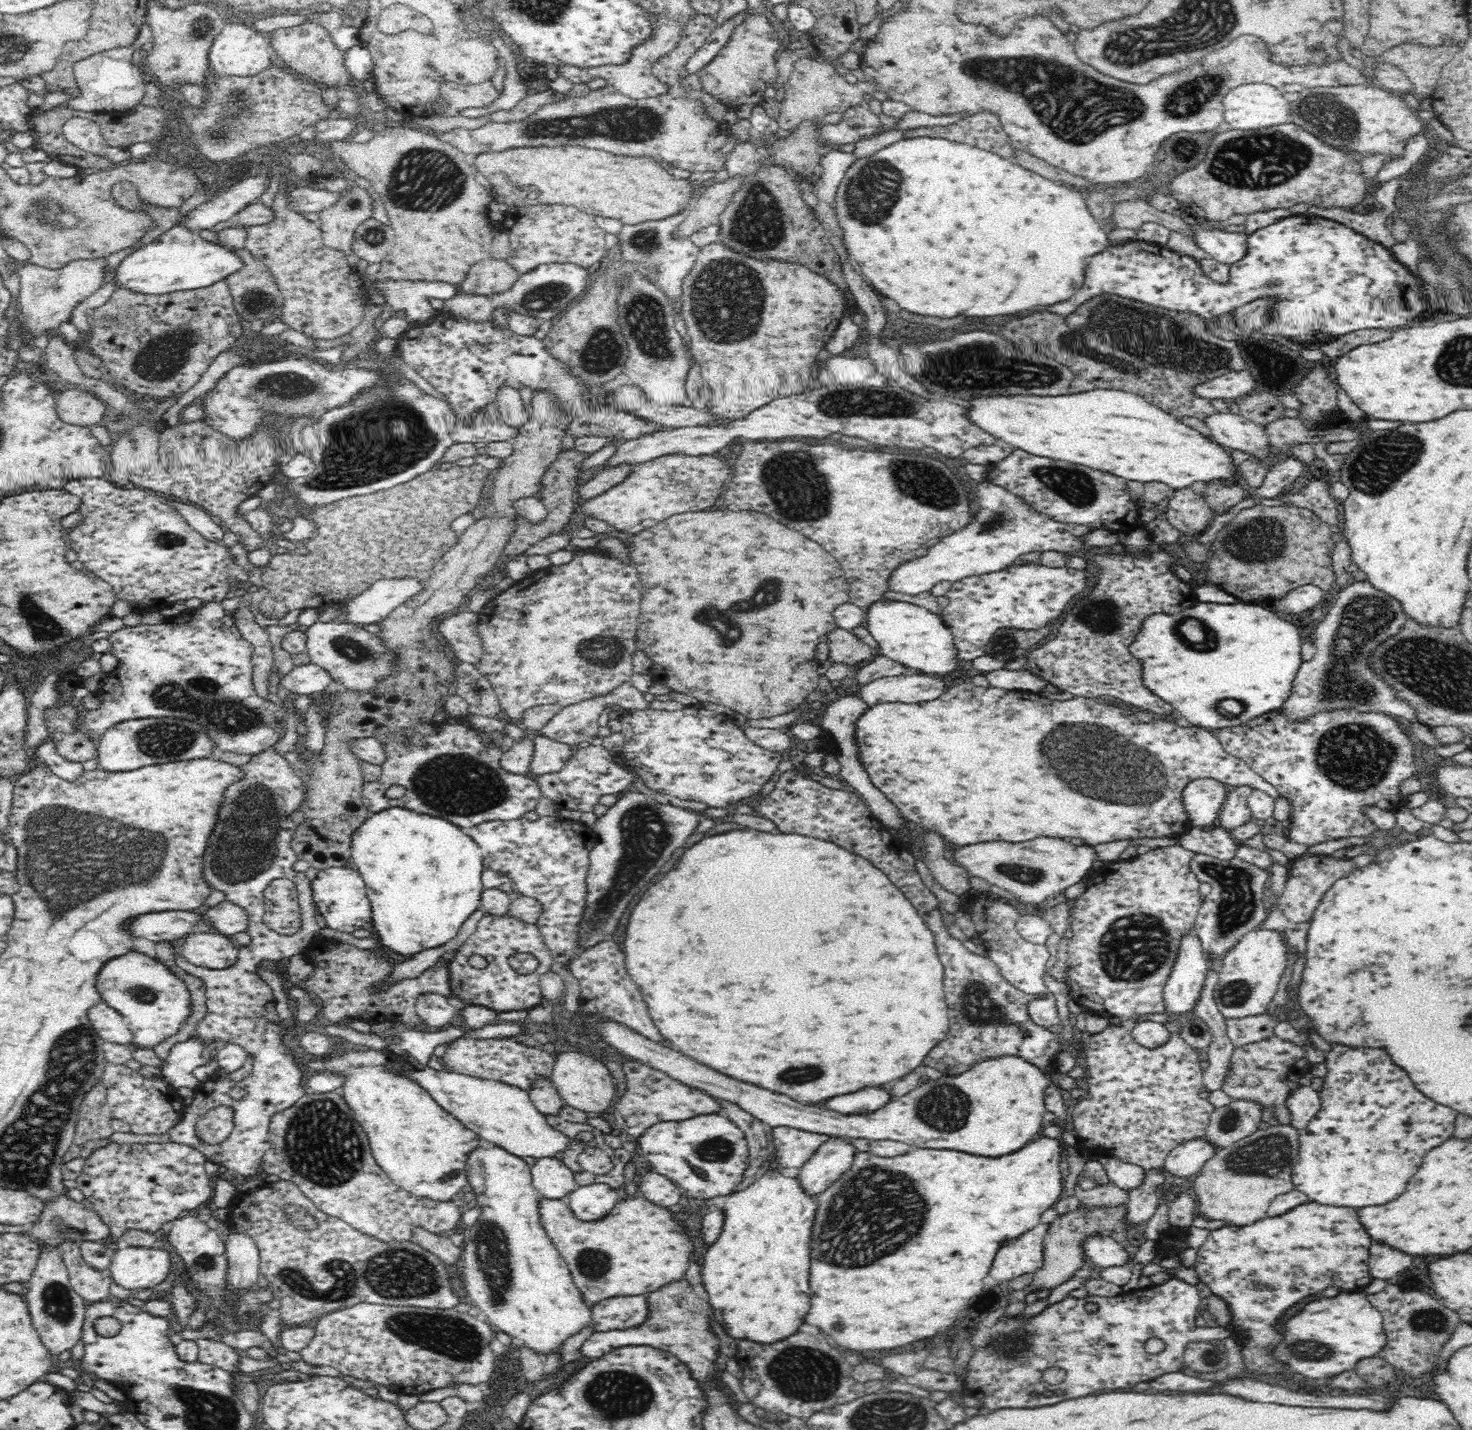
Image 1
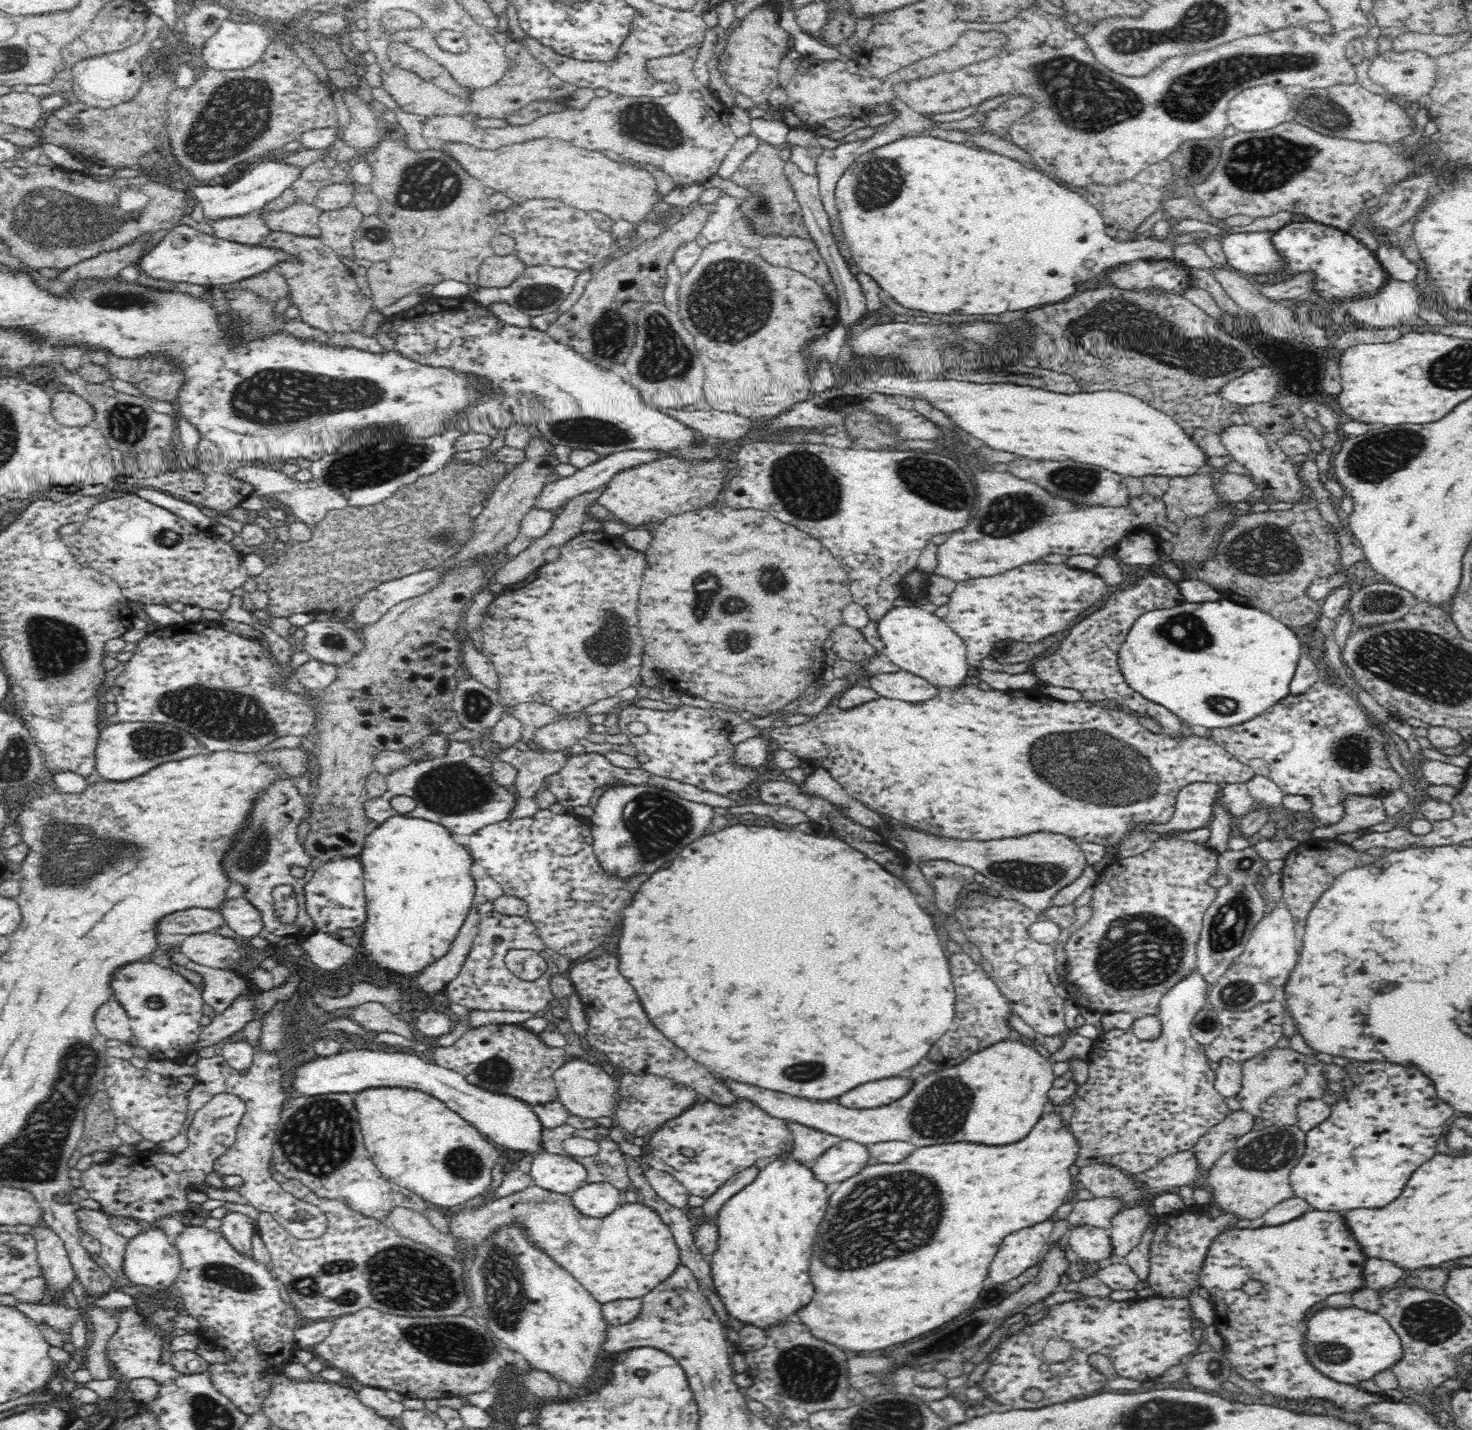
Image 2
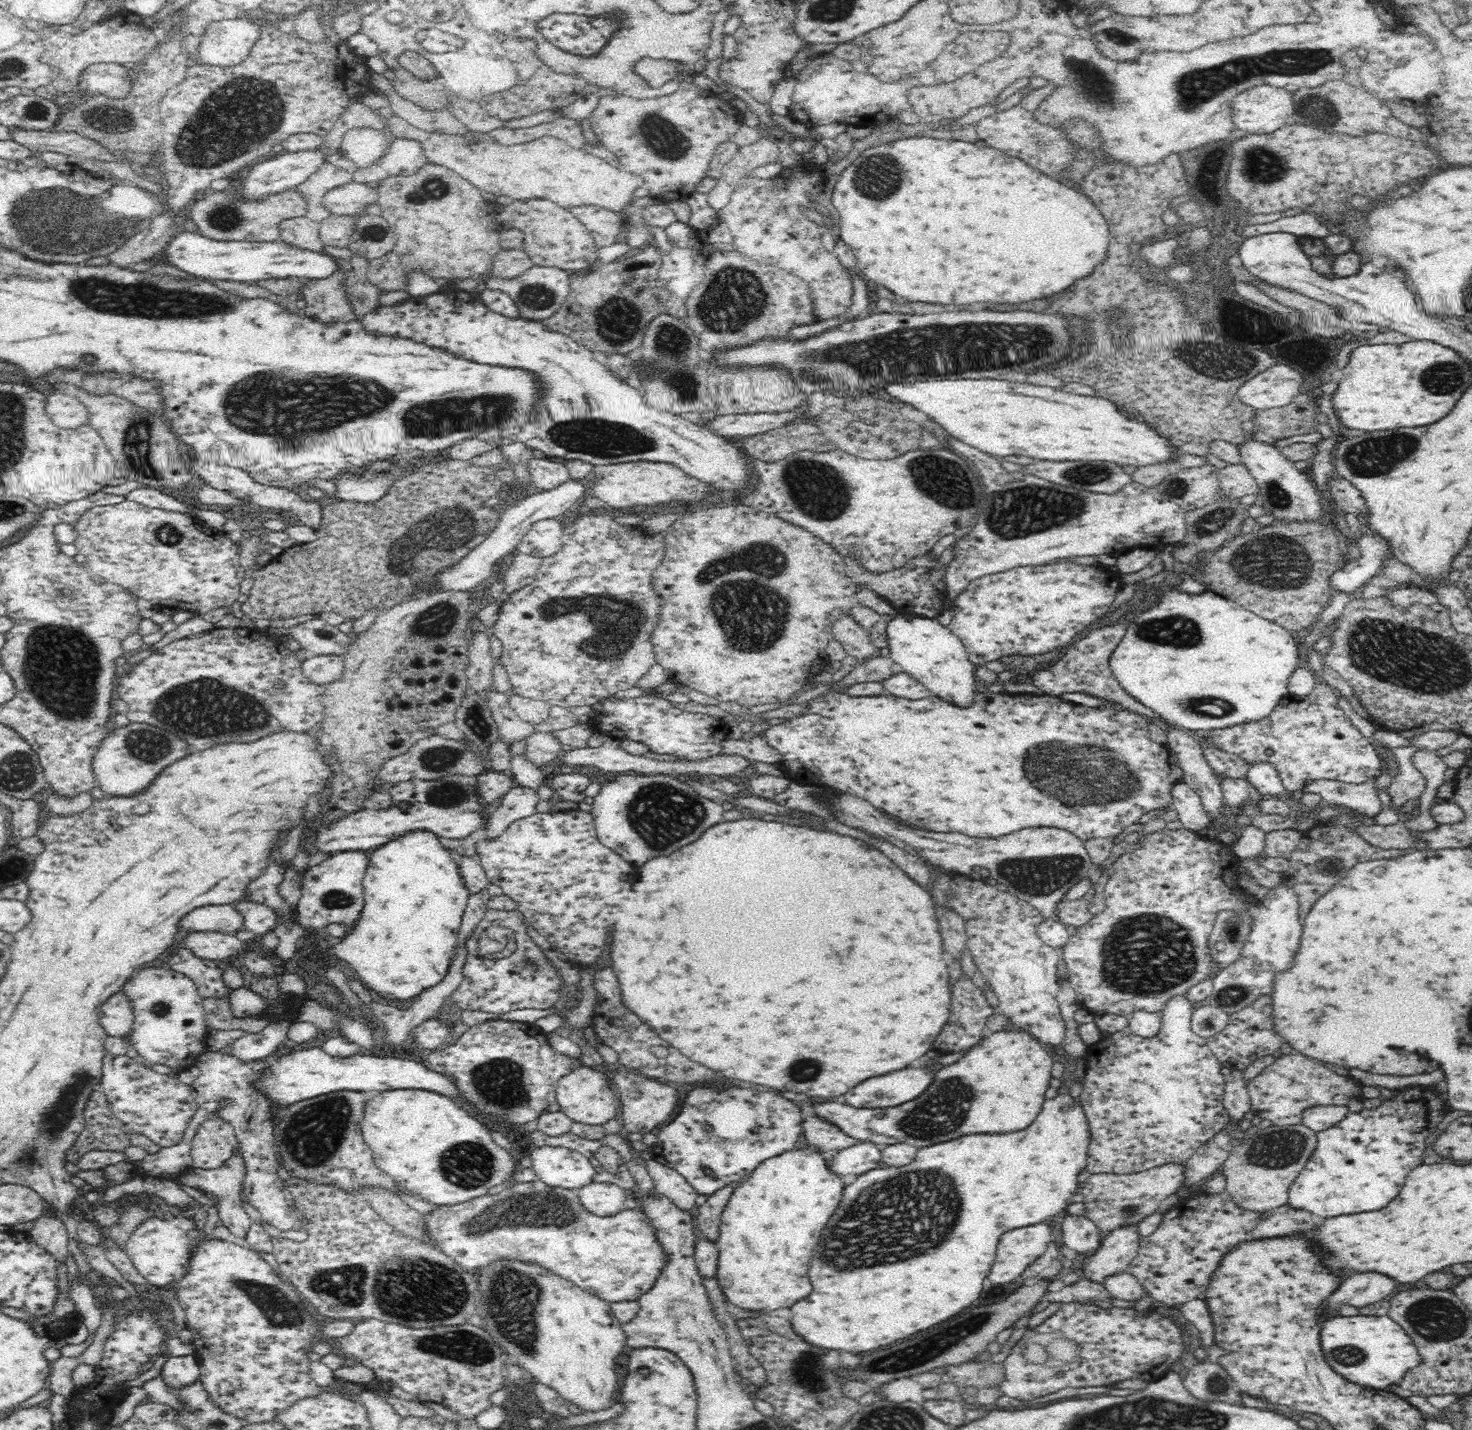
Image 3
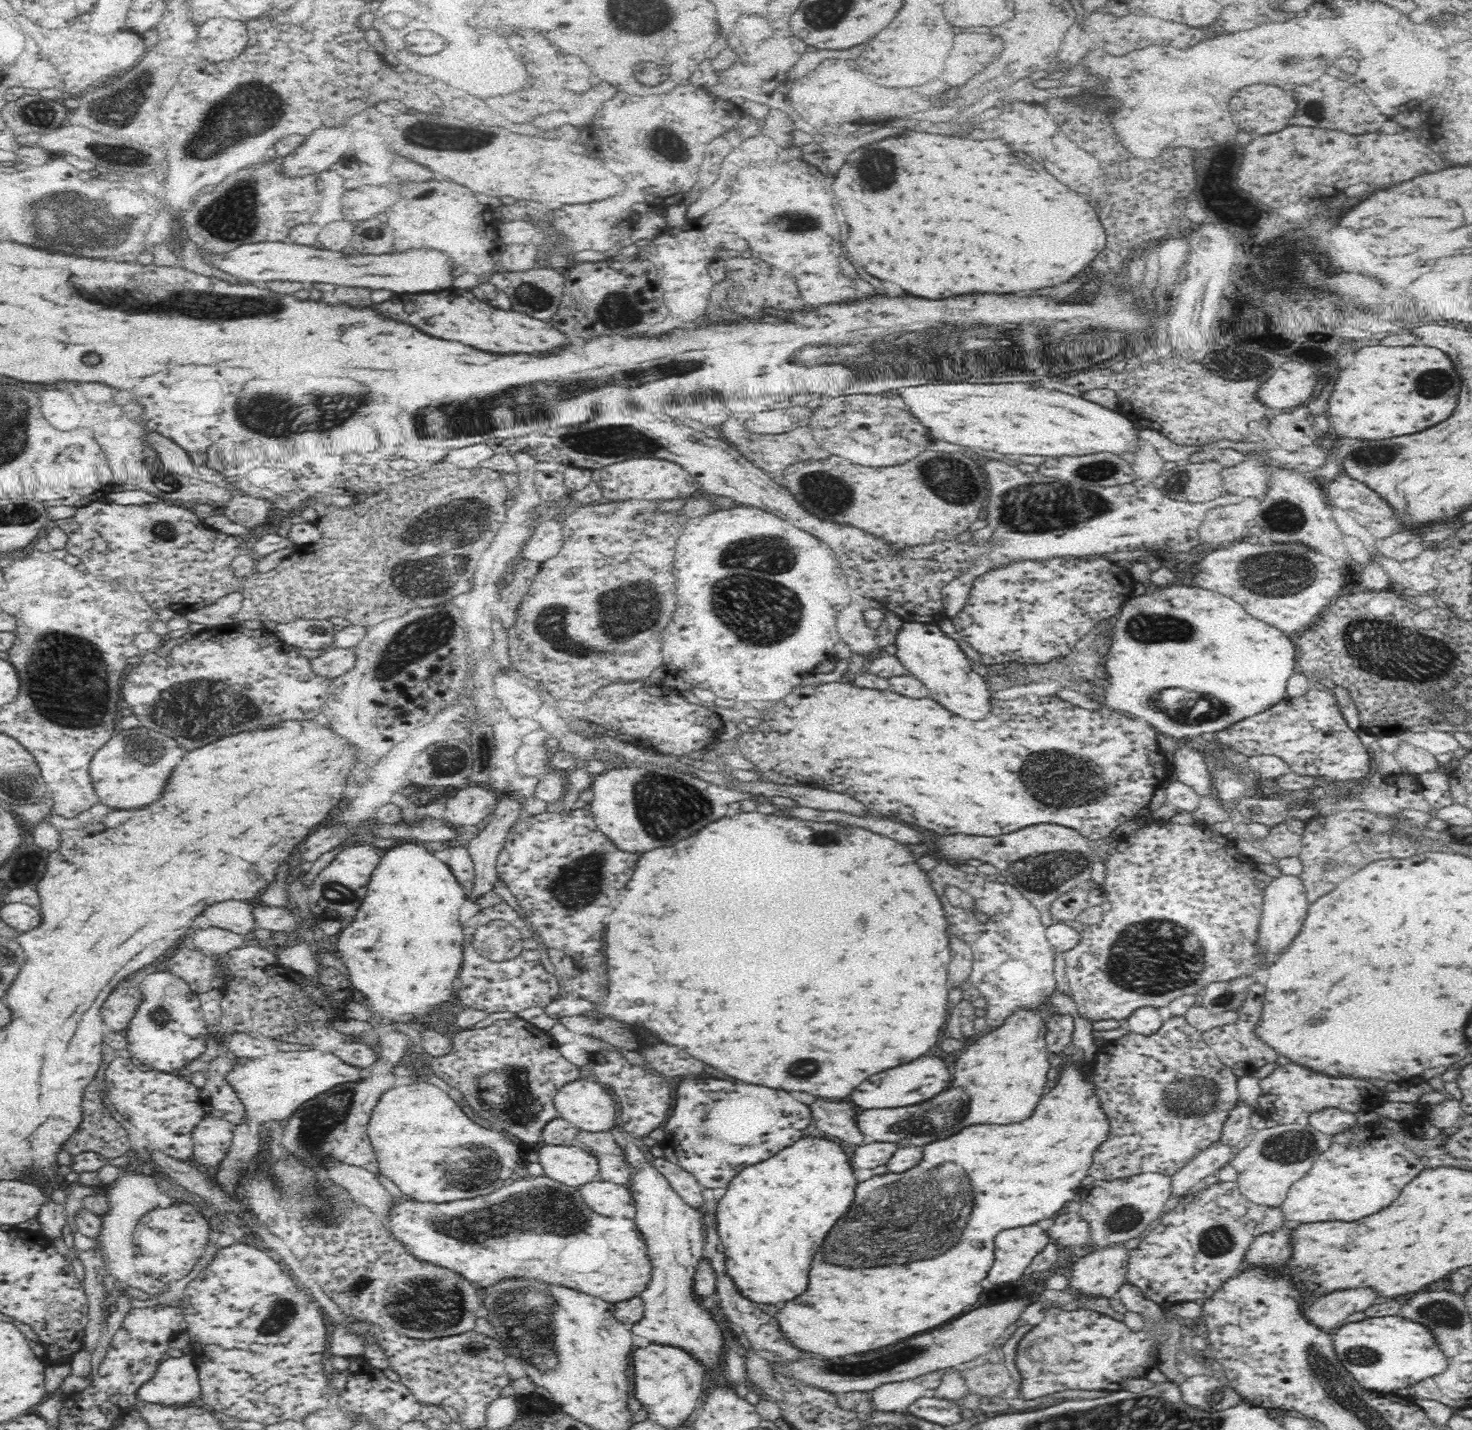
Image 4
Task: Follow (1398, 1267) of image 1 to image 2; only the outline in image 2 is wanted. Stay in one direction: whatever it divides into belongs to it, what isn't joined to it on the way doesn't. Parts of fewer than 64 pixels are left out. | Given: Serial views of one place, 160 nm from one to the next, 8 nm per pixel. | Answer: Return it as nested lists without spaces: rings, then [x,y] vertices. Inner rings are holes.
[[[1365,1259],[1361,1270],[1361,1279],[1364,1283],[1359,1286],[1359,1289],[1370,1288],[1378,1291],[1392,1288],[1394,1282],[1399,1283],[1402,1276],[1404,1271],[1392,1263],[1385,1260]]]

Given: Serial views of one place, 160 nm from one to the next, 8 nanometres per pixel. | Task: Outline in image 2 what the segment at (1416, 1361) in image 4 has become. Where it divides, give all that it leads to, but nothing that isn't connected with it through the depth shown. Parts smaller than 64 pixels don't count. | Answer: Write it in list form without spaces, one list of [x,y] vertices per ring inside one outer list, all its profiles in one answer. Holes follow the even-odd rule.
[[[1353,1305],[1338,1310],[1326,1308],[1317,1312],[1312,1320],[1308,1320],[1307,1357],[1324,1375],[1347,1385],[1355,1385],[1356,1382],[1374,1380],[1380,1372],[1397,1366],[1404,1358],[1404,1345],[1388,1320],[1377,1312],[1366,1311]]]

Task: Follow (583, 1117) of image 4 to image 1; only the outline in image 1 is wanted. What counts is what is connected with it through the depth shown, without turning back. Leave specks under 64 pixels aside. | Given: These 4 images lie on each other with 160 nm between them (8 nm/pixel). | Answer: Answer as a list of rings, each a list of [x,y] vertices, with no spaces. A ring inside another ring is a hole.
[[[576,1051],[557,1054],[550,1081],[565,1105],[578,1111],[606,1113],[614,1106],[616,1079],[600,1056],[585,1056]]]

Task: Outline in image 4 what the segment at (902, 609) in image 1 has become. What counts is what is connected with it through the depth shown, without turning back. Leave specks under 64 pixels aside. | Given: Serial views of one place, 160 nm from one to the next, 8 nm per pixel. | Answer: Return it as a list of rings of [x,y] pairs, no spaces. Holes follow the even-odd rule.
[[[905,623],[901,632],[898,634],[897,642],[891,651],[900,659],[905,668],[908,668],[909,674],[917,680],[924,683],[929,690],[930,698],[942,704],[946,710],[950,710],[956,716],[968,718],[968,720],[984,720],[992,716],[992,698],[988,692],[988,683],[982,678],[981,674],[976,674],[971,668],[970,660],[973,655],[962,645],[952,632],[947,630],[938,630],[934,624],[927,623]]]

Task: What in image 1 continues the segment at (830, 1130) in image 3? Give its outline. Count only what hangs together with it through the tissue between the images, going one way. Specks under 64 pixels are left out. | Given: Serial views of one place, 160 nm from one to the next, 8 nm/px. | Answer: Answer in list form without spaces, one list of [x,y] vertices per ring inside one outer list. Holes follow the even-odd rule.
[[[770,1128],[773,1136],[771,1147],[776,1155],[777,1168],[801,1168],[812,1159],[818,1148],[828,1142],[829,1136],[797,1128]]]

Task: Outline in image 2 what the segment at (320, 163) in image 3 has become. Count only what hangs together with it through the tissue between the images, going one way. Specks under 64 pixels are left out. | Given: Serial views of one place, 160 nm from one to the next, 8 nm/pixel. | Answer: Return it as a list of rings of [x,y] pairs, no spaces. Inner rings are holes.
[[[260,162],[251,166],[250,172],[244,173],[232,184],[196,184],[190,193],[201,204],[206,219],[219,219],[227,216],[244,216],[252,211],[260,211],[266,204],[279,198],[292,184],[302,176],[302,168],[290,162]]]

